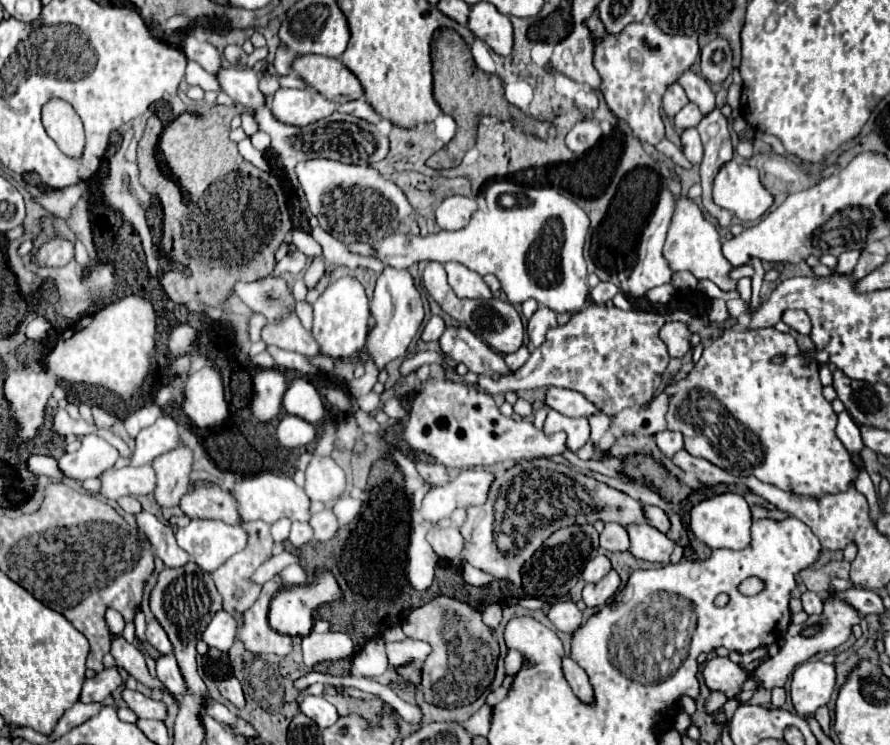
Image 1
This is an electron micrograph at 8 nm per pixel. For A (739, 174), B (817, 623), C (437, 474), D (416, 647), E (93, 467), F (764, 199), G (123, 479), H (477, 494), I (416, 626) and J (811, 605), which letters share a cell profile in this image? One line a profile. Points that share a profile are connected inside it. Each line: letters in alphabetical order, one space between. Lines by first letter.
A F
B
C
D
E
G
H
I
J

